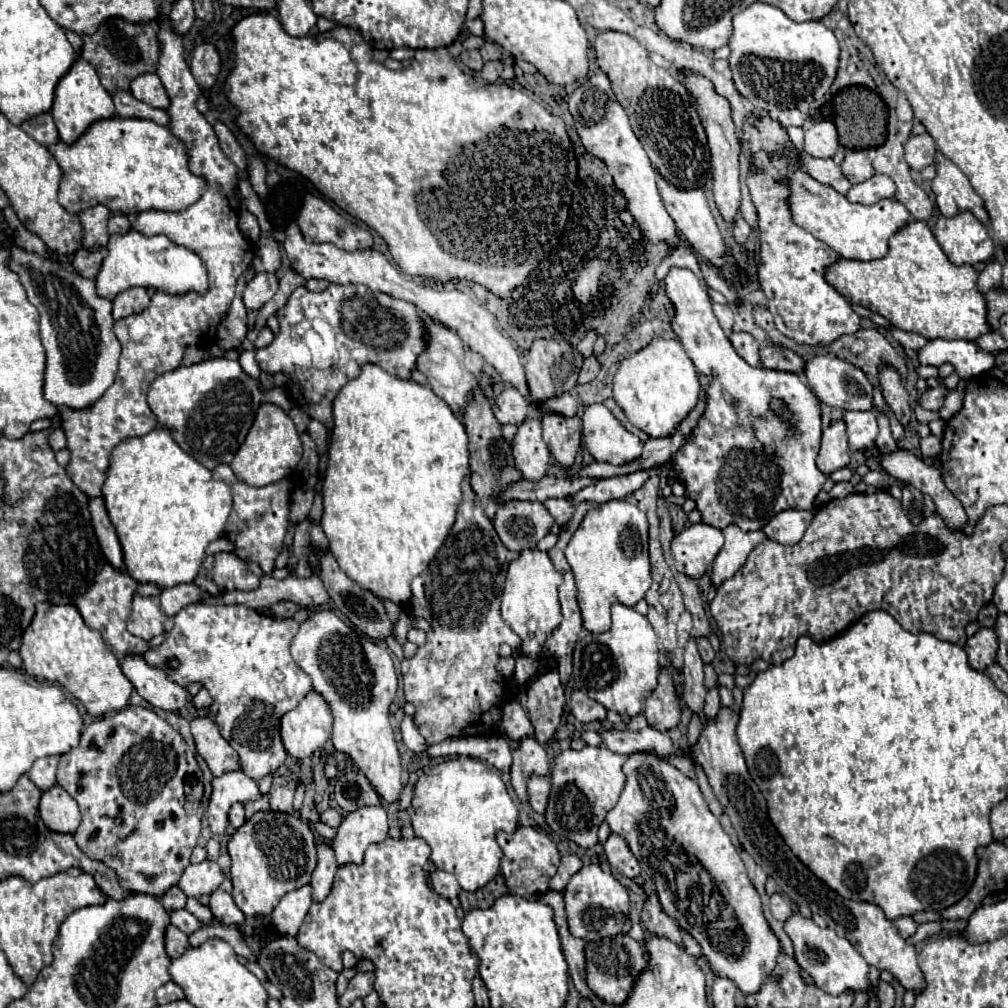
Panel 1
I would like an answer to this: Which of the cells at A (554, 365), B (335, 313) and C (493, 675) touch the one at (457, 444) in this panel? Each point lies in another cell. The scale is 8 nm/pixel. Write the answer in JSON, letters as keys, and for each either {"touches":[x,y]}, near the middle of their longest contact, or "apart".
{"A":"apart","B":{"touches":[355,377]},"C":{"touches":[452,524]}}

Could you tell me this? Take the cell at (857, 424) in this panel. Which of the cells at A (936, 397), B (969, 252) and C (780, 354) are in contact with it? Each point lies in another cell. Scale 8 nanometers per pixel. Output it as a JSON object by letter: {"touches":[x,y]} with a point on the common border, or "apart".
{"A":"apart","B":"apart","C":"apart"}

